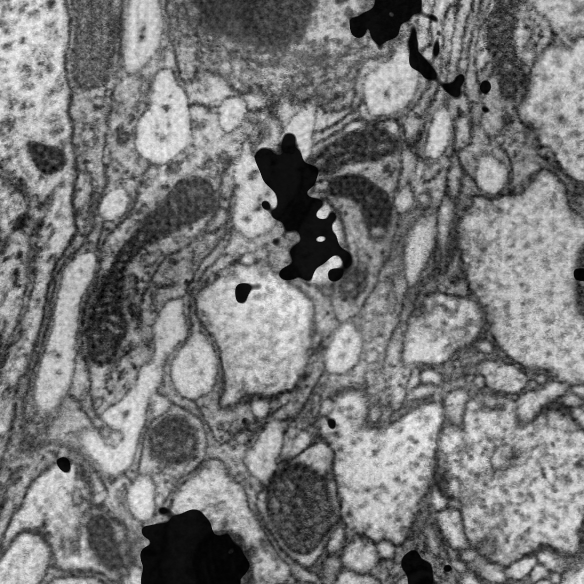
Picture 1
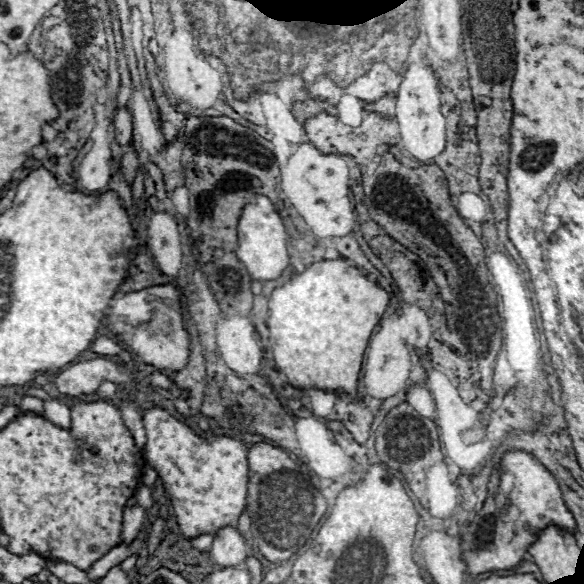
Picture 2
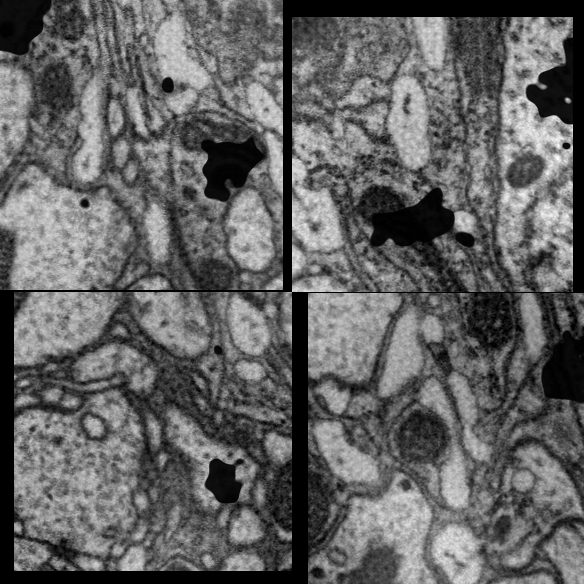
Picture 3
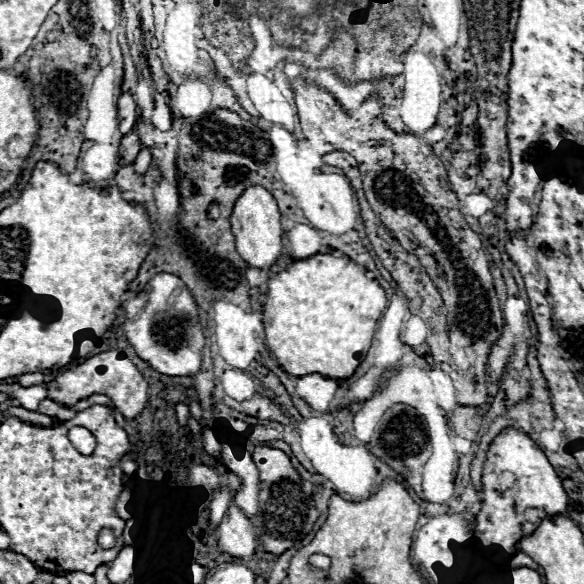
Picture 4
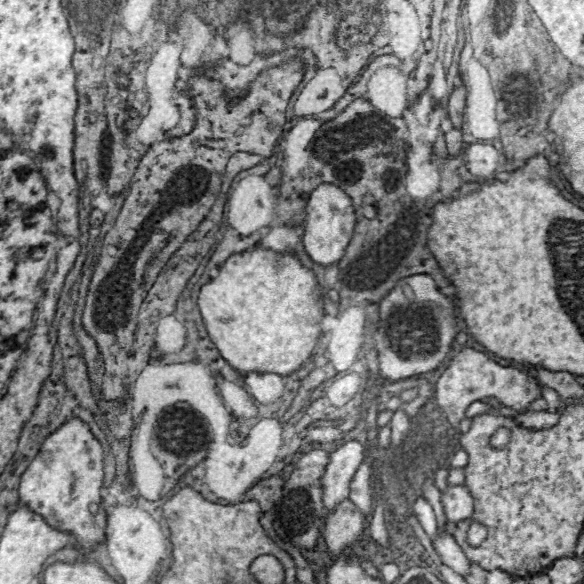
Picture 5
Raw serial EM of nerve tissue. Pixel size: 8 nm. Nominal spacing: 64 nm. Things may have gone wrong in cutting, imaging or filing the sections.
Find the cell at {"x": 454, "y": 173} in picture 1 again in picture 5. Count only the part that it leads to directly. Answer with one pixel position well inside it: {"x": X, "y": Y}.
{"x": 453, "y": 139}

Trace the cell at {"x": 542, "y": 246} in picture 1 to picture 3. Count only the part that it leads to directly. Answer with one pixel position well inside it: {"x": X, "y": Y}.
{"x": 29, "y": 283}

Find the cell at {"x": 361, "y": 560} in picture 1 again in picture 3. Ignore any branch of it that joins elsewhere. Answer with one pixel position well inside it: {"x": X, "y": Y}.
{"x": 247, "y": 529}

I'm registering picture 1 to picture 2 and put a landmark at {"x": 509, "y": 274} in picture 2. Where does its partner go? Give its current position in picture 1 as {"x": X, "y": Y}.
{"x": 74, "y": 274}

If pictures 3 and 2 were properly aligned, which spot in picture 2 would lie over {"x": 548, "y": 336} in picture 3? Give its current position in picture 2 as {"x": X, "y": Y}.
{"x": 532, "y": 336}

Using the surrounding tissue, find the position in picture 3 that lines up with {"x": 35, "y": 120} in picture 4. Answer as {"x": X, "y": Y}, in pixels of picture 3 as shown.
{"x": 25, "y": 118}

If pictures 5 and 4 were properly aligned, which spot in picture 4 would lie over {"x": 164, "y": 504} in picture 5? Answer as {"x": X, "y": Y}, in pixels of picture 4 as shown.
{"x": 419, "y": 504}

